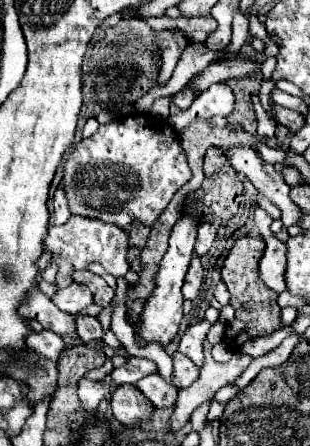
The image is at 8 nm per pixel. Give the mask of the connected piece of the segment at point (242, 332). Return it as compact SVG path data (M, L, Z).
M240 237L236 239L230 255L224 261L222 267L222 281L226 283L228 291L230 291L230 305L236 309L236 319L226 327L224 333L224 341L228 343L230 351L238 351L240 345L248 339L254 339L266 331L274 331L280 329L280 307L276 305L276 293L272 289L268 289L262 279L258 277L258 259L262 255L264 249L264 241L260 237Z

